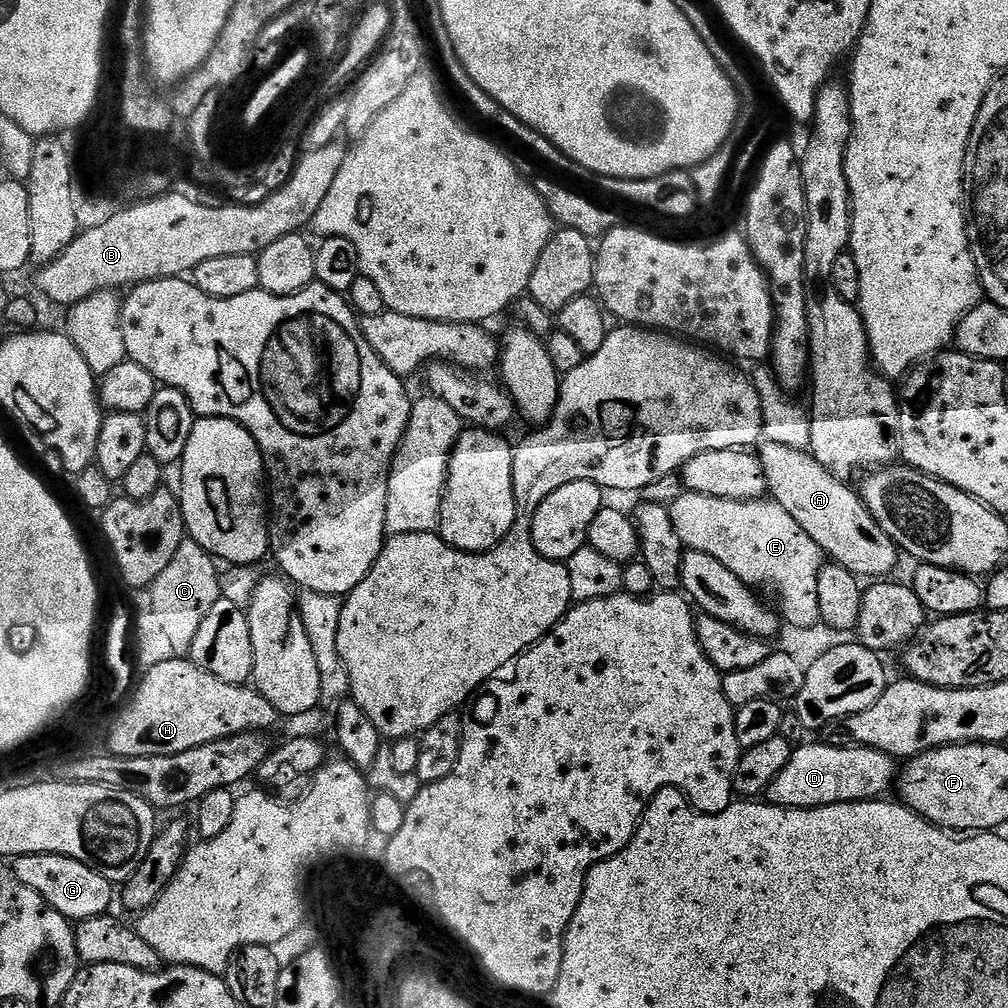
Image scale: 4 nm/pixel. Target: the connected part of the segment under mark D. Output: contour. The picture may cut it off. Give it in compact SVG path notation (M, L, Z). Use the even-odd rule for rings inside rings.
M808 744L805 748L797 747L792 753L790 762L778 774L778 778L769 786L766 793L767 803L775 804L777 808L821 808L822 806L834 806L835 804L857 804L860 800L874 800L885 795L884 791L893 787L898 776L898 764L893 757L885 755L884 752L875 752L872 748L862 748L859 746L836 746L840 748L830 748L826 744Z

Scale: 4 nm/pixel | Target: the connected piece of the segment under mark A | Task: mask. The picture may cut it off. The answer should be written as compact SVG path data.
M768 438L759 445L758 455L760 465L764 467L764 476L768 480L768 492L771 499L779 503L802 530L821 548L829 561L840 564L857 578L876 576L872 578L888 578L896 568L898 549L896 543L874 522L870 510L860 499L859 491L851 483L839 480L833 472L826 470L812 457L811 451L800 446L784 444L775 438Z

